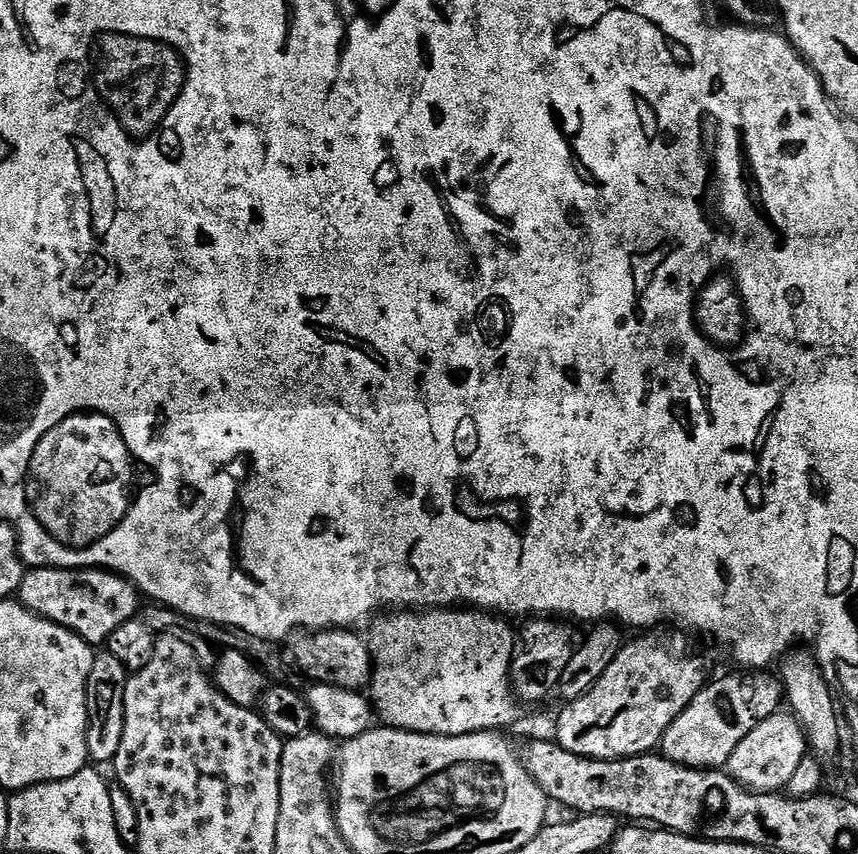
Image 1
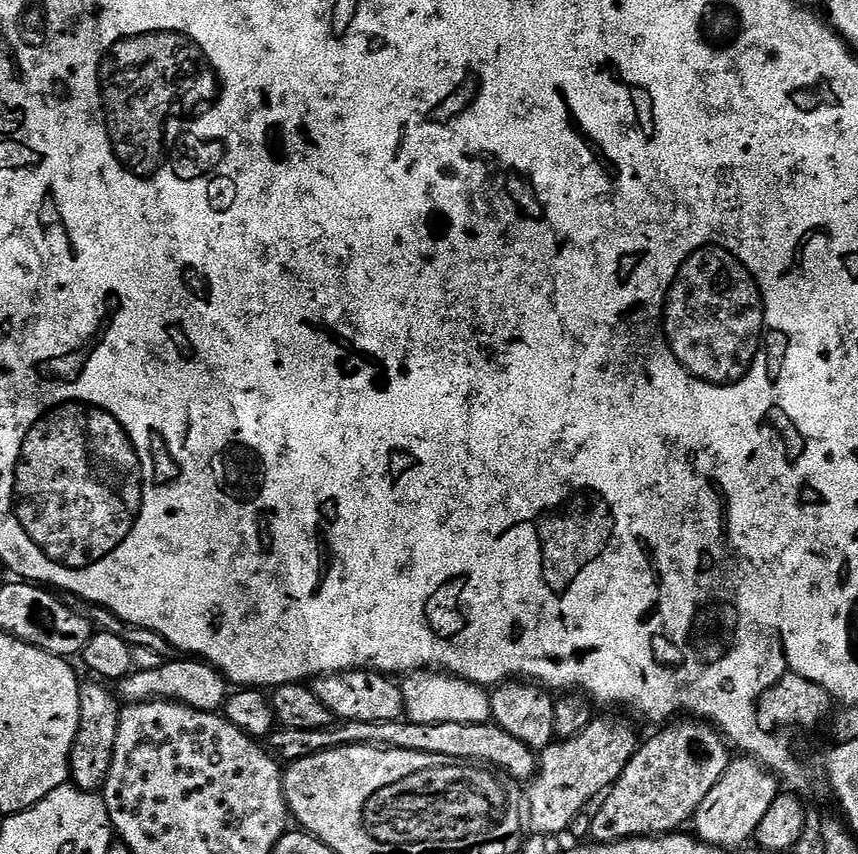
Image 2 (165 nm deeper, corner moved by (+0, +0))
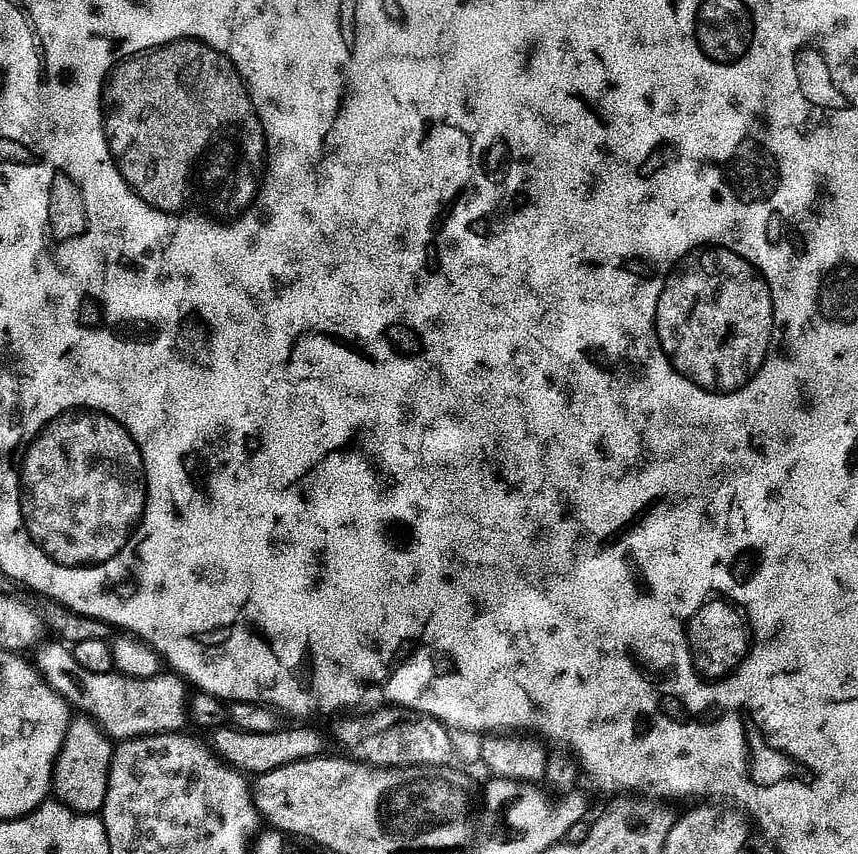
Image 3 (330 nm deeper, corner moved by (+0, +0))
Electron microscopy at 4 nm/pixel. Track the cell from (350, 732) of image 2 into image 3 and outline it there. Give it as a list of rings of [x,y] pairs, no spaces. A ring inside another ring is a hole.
[[[231,726],[217,728],[211,733],[210,748],[223,764],[242,772],[249,778],[265,776],[274,770],[282,770],[282,766],[290,766],[299,760],[314,760],[325,755],[324,740],[308,726],[281,727],[274,734],[246,734]]]

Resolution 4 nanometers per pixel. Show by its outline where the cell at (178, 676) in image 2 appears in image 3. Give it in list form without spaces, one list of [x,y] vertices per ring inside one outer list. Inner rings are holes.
[[[56,640],[50,642],[39,645],[35,651],[36,671],[70,708],[95,721],[109,739],[123,742],[144,736],[179,733],[184,726],[187,727],[188,686],[175,673],[161,672],[150,679],[126,677],[115,670],[110,674],[93,674],[79,666],[67,645]]]

